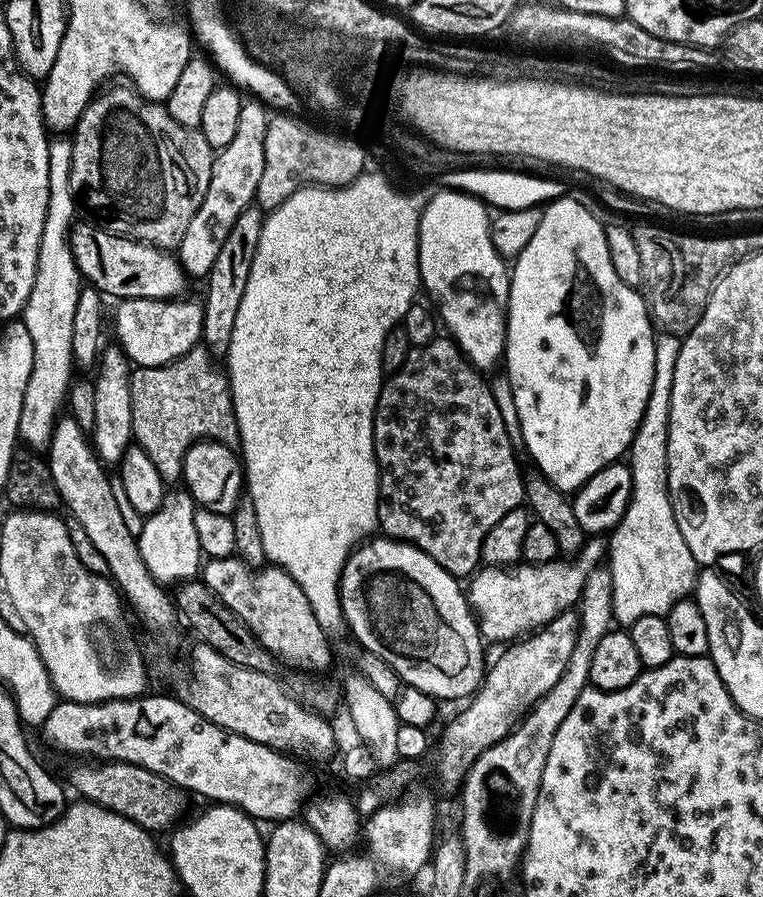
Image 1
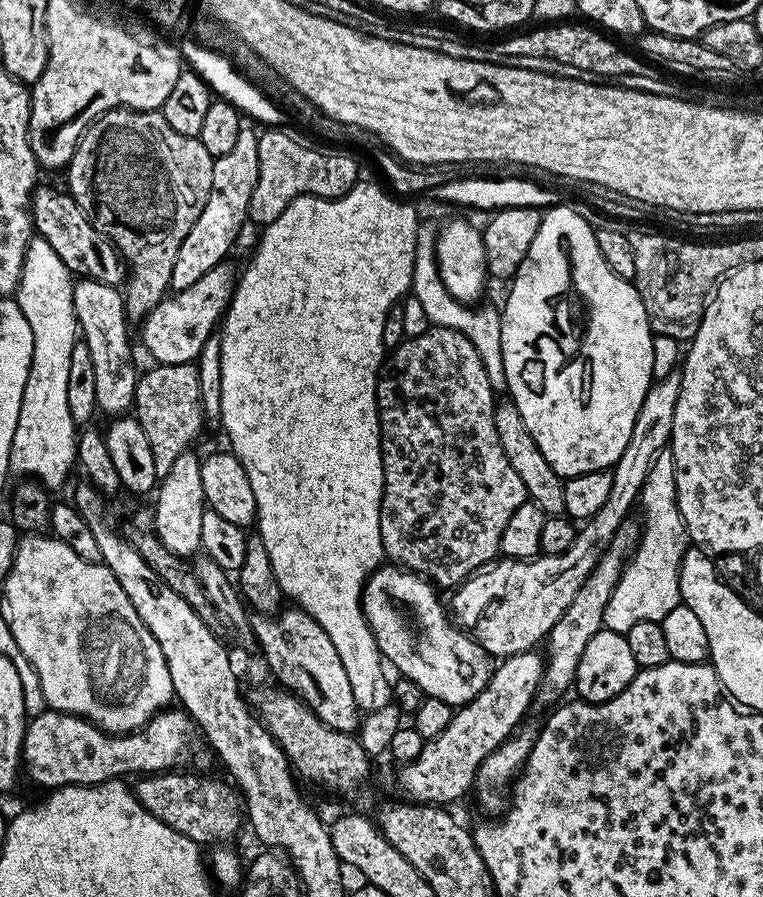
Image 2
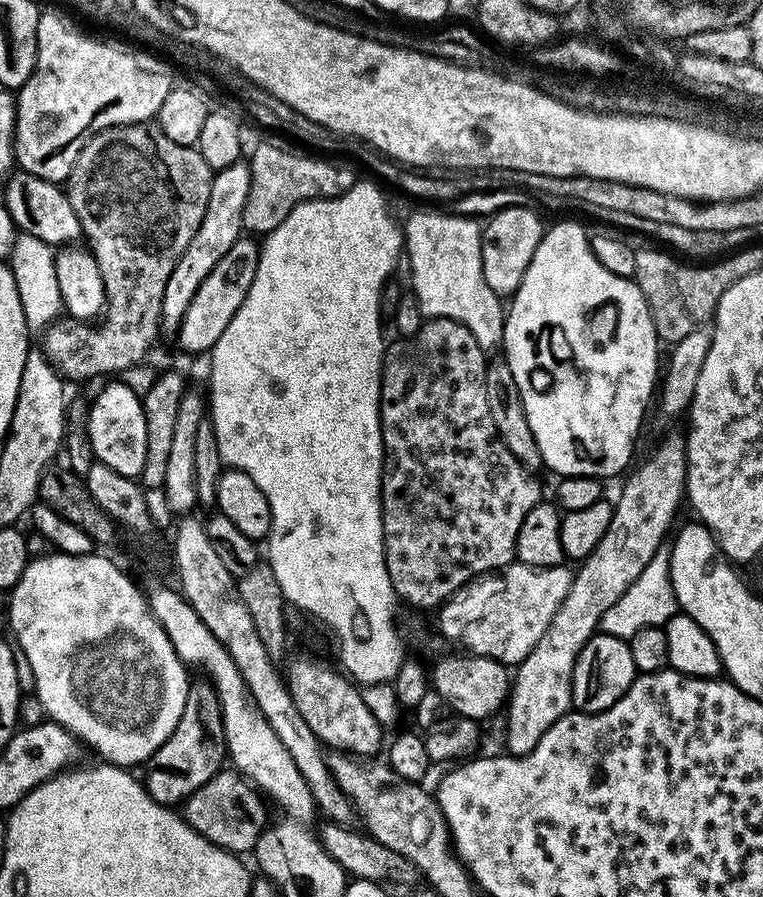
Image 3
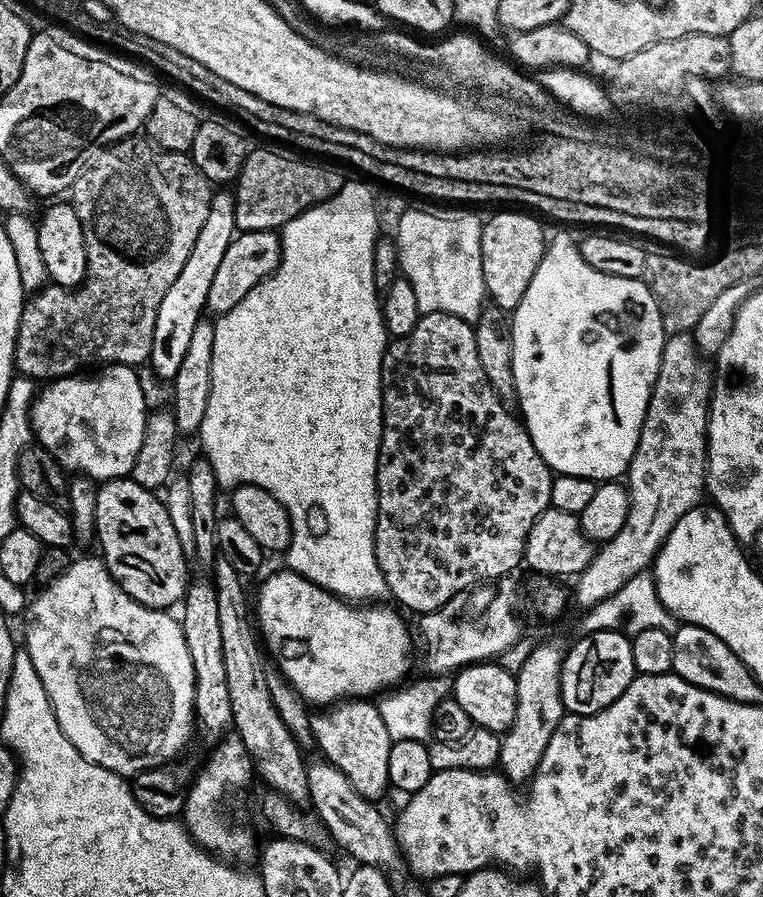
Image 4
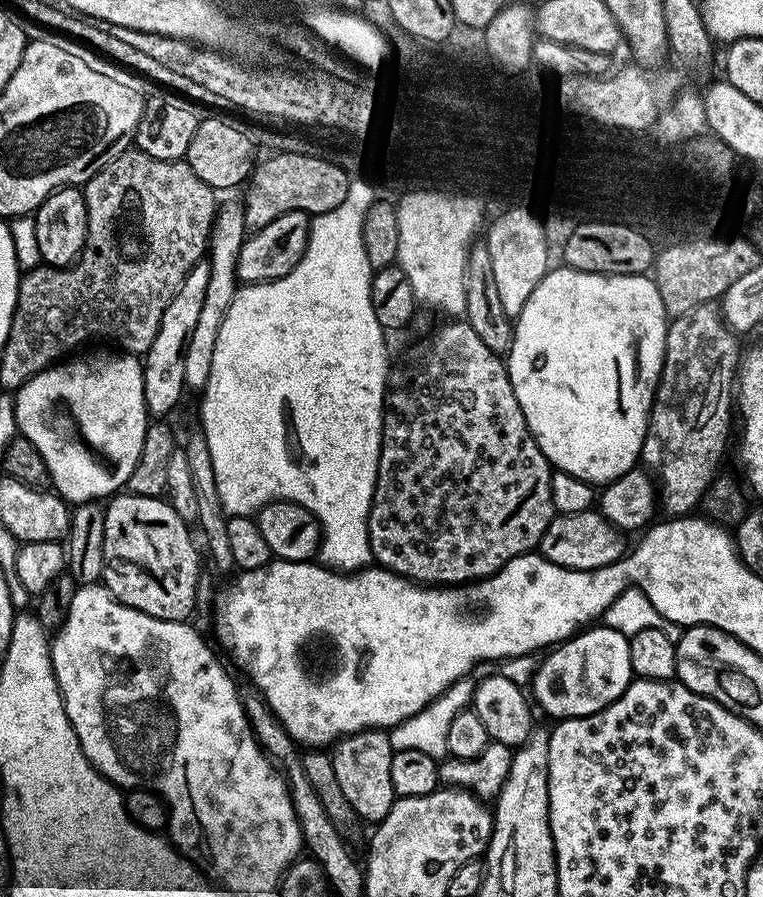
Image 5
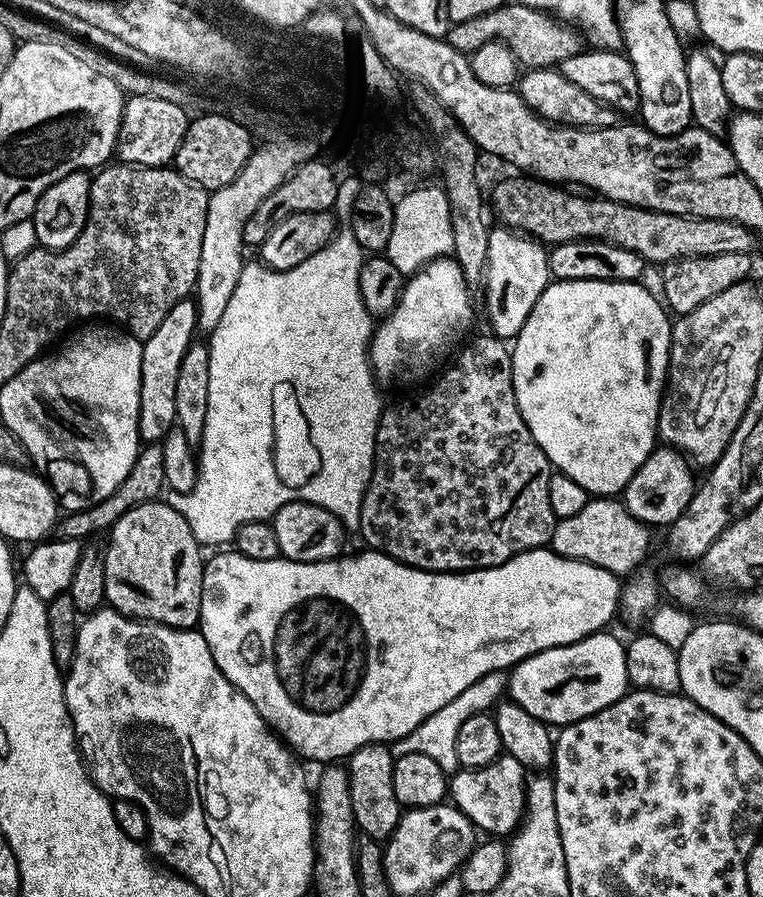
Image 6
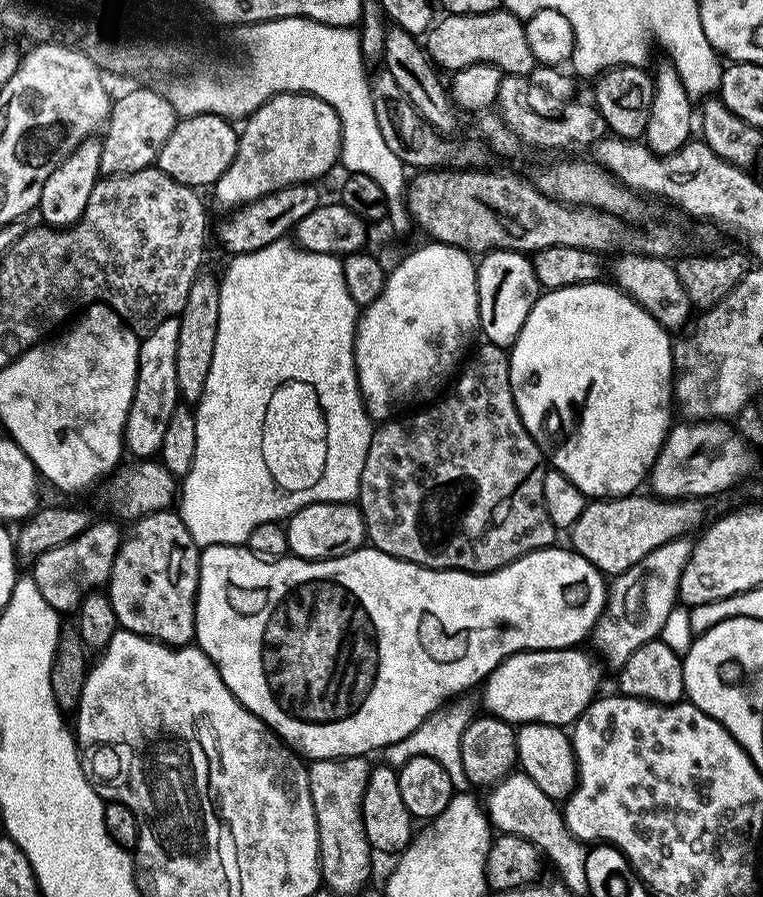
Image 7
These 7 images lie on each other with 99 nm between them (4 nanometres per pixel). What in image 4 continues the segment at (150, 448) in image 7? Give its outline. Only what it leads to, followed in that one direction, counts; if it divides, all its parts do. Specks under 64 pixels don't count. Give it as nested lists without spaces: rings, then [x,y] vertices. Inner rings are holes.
[[[213,191],[210,214],[206,214],[206,222],[194,241],[194,250],[190,250],[190,258],[186,258],[182,274],[174,278],[170,290],[166,290],[166,298],[162,298],[162,306],[158,306],[150,365],[152,364],[153,370],[164,379],[164,382],[171,382],[174,374],[178,374],[178,366],[182,366],[182,357],[190,347],[194,326],[198,326],[208,307],[210,282],[214,282],[214,274],[218,271],[223,256],[226,255],[226,246],[230,246],[230,242],[238,235],[234,218],[235,201],[235,195],[231,191]]]

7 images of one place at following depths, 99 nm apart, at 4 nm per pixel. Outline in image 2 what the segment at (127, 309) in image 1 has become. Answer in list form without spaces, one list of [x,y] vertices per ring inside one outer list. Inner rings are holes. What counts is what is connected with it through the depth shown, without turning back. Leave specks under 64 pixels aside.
[[[225,262],[214,266],[214,270],[206,270],[194,286],[165,295],[152,313],[144,317],[144,348],[156,364],[190,364],[199,356],[202,346],[206,346],[206,338],[213,336],[223,321],[236,290],[238,276],[235,271],[232,273],[230,265]]]

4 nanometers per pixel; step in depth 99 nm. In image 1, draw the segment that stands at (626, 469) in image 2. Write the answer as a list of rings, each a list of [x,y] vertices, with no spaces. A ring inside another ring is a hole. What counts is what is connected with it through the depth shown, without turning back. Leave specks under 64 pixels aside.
[[[596,534],[586,540],[575,558],[557,558],[542,564],[524,562],[513,570],[497,565],[481,567],[471,577],[471,584],[466,588],[469,605],[476,611],[481,637],[489,643],[492,641],[506,644],[525,635],[529,630],[545,626],[559,612],[571,609],[580,599],[586,575],[597,567],[606,555],[607,539]]]

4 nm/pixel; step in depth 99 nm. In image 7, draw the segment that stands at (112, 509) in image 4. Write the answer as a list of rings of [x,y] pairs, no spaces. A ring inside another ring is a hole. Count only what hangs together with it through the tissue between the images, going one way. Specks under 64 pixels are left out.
[[[176,510],[151,512],[149,516],[131,521],[129,528],[132,529],[123,533],[120,549],[111,568],[111,578],[106,585],[117,625],[125,632],[145,636],[172,648],[191,645],[196,639],[196,591],[200,577],[201,549],[194,538],[190,538],[190,530],[186,530],[184,519]]]

